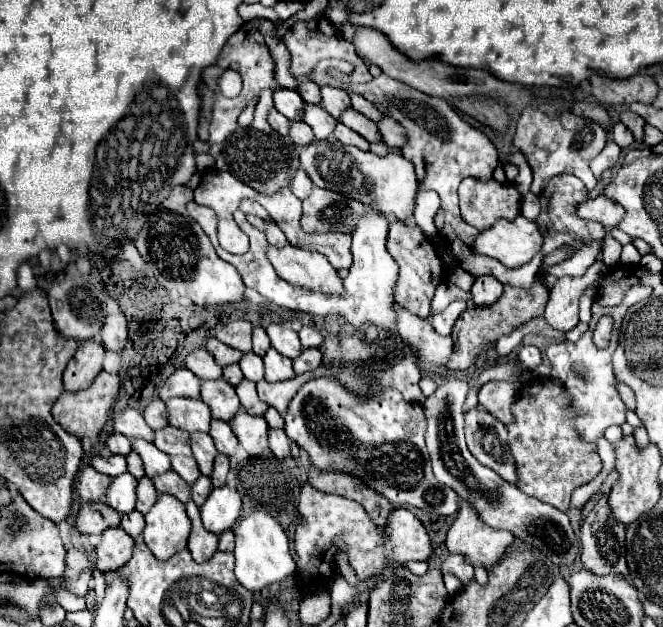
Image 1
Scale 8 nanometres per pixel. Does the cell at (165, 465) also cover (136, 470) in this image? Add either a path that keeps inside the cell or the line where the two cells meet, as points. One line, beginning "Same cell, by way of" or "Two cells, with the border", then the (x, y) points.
Two cells, with the border (132, 450), (136, 451), (141, 456), (141, 459), (144, 463), (145, 476)

